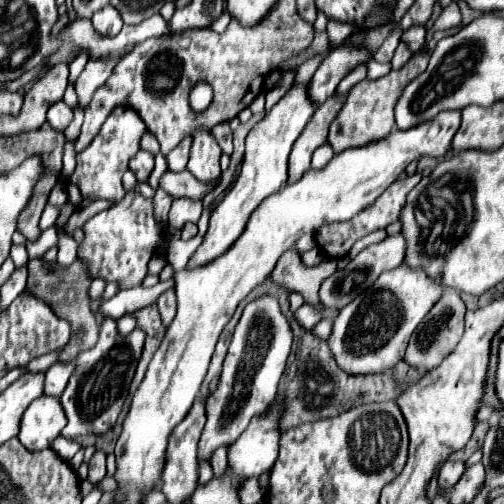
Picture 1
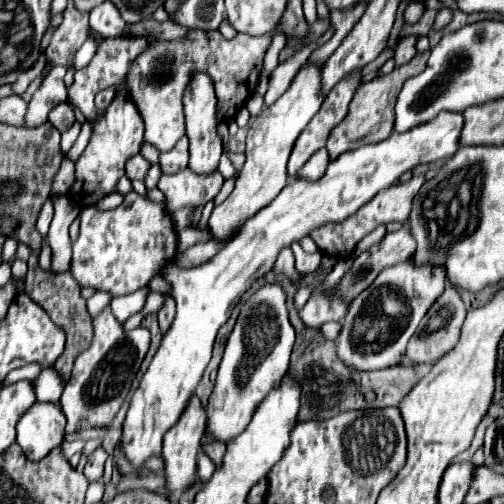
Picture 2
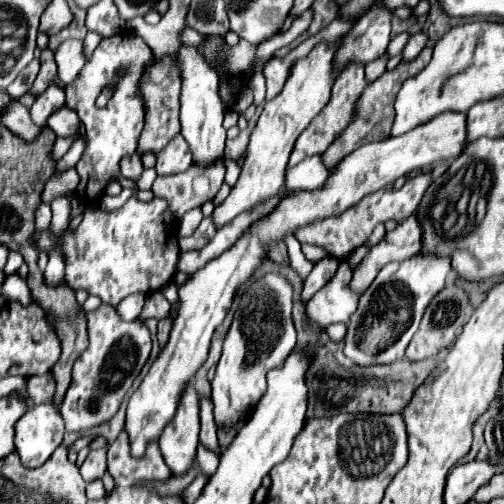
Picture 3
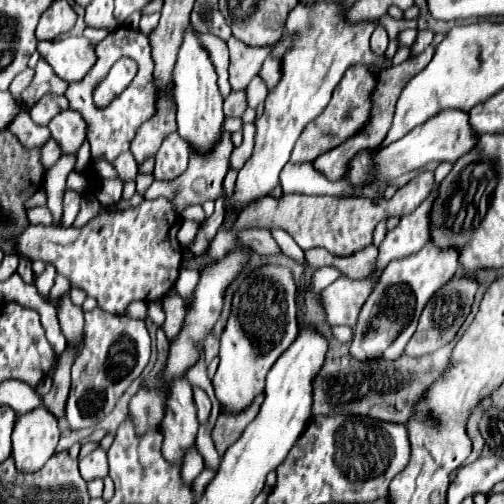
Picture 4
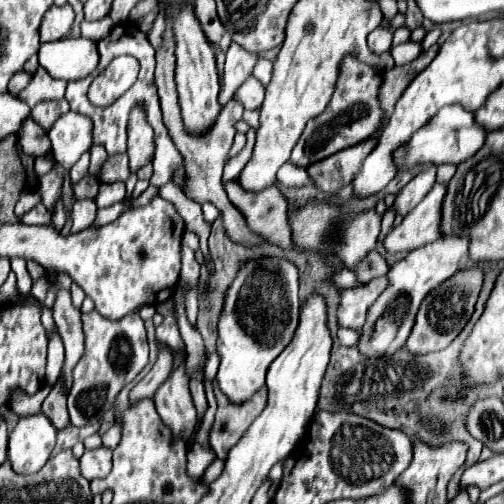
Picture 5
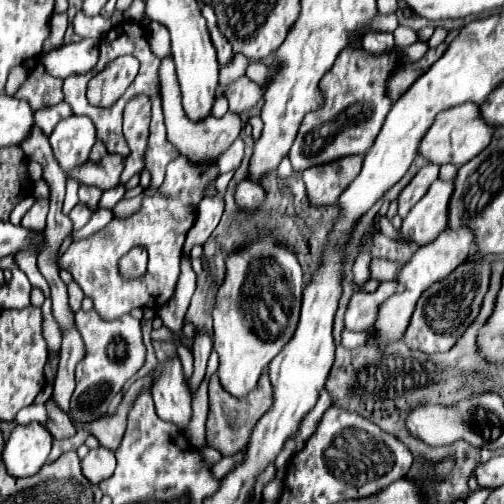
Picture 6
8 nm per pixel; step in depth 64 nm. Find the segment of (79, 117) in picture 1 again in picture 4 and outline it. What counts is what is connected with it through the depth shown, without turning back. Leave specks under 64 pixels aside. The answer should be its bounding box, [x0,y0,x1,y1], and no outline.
[41,138,61,170]

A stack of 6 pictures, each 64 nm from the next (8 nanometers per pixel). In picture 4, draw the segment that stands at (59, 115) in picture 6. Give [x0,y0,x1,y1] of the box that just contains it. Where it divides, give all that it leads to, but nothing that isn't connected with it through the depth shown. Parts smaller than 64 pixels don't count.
[30,94,68,126]

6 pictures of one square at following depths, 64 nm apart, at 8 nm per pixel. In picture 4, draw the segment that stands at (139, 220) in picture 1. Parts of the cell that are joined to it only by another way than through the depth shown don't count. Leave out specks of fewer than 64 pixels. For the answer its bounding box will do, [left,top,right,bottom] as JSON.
[20,198,182,314]

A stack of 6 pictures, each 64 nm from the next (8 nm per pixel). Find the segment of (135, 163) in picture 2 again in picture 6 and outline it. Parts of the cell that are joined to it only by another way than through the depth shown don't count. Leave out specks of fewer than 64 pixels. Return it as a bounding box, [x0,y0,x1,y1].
[68,154,124,190]

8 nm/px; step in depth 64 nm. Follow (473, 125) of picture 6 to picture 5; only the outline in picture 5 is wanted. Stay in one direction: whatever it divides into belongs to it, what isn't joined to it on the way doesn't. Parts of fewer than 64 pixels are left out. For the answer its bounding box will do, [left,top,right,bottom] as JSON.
[392,104,486,172]

